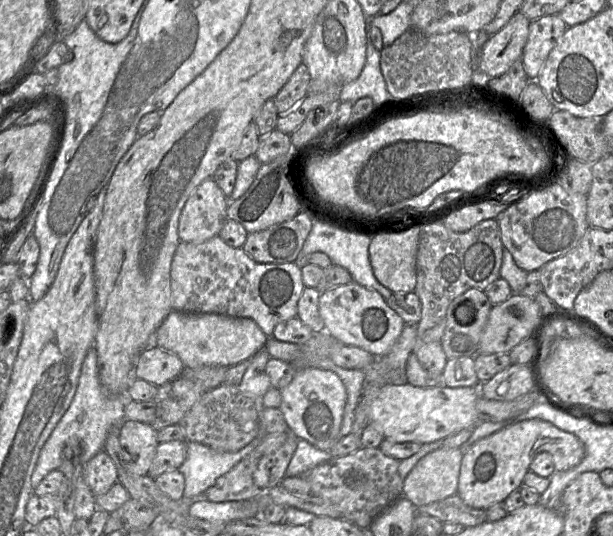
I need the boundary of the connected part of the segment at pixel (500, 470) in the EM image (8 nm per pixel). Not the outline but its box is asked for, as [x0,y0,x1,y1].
[457,419,585,510]

